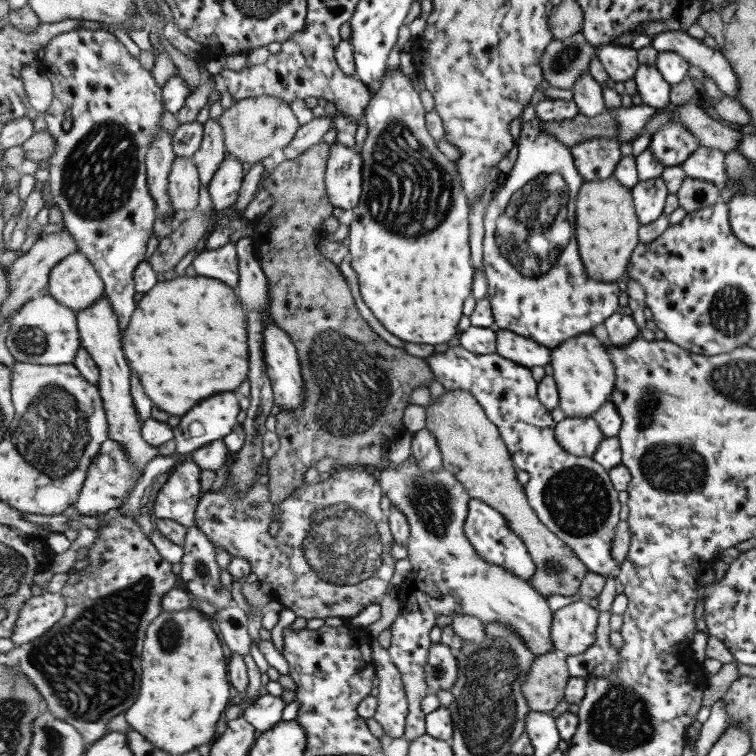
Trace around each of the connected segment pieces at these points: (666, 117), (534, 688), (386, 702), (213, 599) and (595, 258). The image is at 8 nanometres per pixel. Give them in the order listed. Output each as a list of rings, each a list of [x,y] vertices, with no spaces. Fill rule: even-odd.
[[[685,103],[682,106],[667,107],[658,110],[641,129],[641,136],[659,132],[665,124],[677,120],[687,126],[699,140],[699,146],[711,147],[724,153],[737,150],[739,139],[743,138],[742,131],[733,130],[713,120],[694,103]]]
[[[549,651],[535,658],[531,672],[523,684],[523,693],[530,710],[545,713],[555,710],[565,698],[570,678],[566,656]]]
[[[375,638],[375,662],[378,679],[378,707],[374,716],[388,738],[403,738],[406,735],[407,715],[410,701],[402,673],[393,662],[389,649],[382,648]]]
[[[197,525],[188,527],[187,536],[182,545],[185,550],[185,557],[183,557],[180,576],[182,585],[193,597],[201,597],[207,600],[217,609],[234,606],[235,601],[231,596],[231,591],[226,590],[223,586],[222,569],[217,564],[217,552],[214,546],[214,541],[203,532]]]
[[[613,175],[609,179],[586,181],[582,190],[577,195],[577,232],[579,232],[579,248],[581,256],[585,262],[585,271],[589,278],[594,279],[601,284],[618,283],[621,276],[628,272],[631,264],[631,256],[634,255],[635,248],[641,243],[640,227],[638,212],[634,203],[634,193],[632,189],[624,184]]]

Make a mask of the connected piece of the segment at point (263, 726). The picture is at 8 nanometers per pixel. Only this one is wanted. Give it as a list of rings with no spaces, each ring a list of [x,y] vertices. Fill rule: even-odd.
[[[264,692],[248,702],[242,715],[263,733],[277,727],[282,722],[283,710],[285,710],[285,702],[279,696]]]

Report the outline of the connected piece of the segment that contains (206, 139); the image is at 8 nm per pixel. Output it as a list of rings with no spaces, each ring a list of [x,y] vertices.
[[[207,119],[203,123],[203,142],[201,148],[193,156],[193,162],[199,168],[201,186],[209,188],[211,180],[217,174],[225,157],[226,141],[223,138],[223,130],[218,121]]]

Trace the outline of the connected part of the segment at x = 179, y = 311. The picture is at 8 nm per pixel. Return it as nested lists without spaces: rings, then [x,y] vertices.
[[[197,275],[159,282],[150,292],[143,294],[130,323],[122,338],[127,360],[156,408],[169,416],[182,418],[203,403],[201,400],[225,391],[237,392],[241,384],[250,378],[249,326],[243,304],[235,296],[233,288],[221,280]]]

